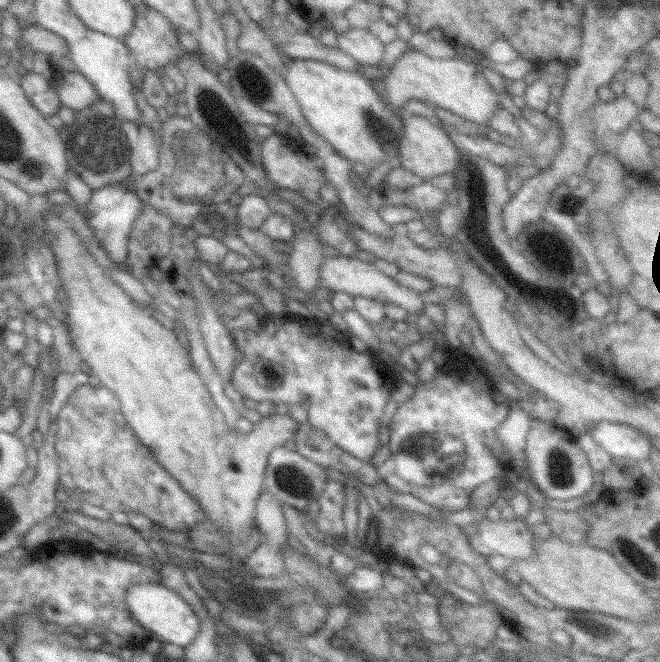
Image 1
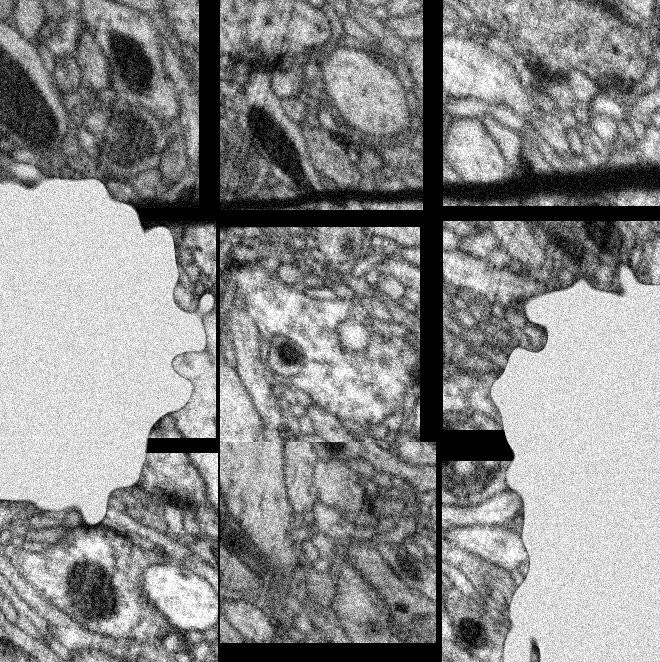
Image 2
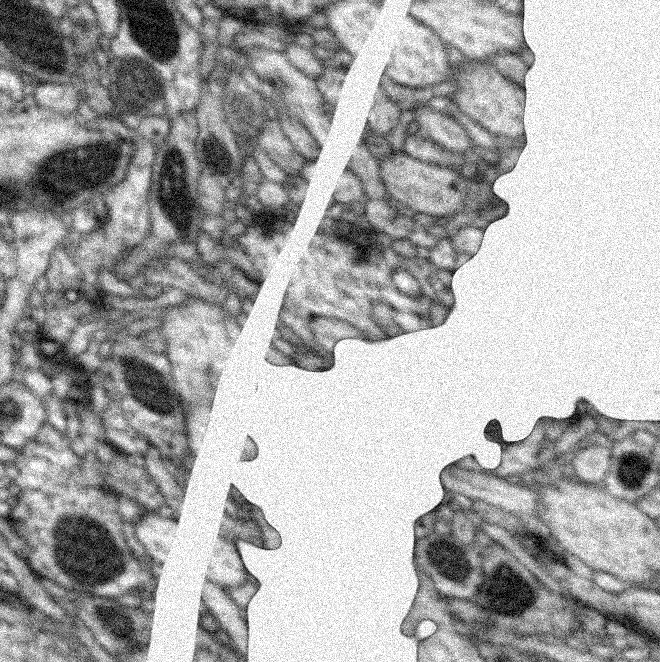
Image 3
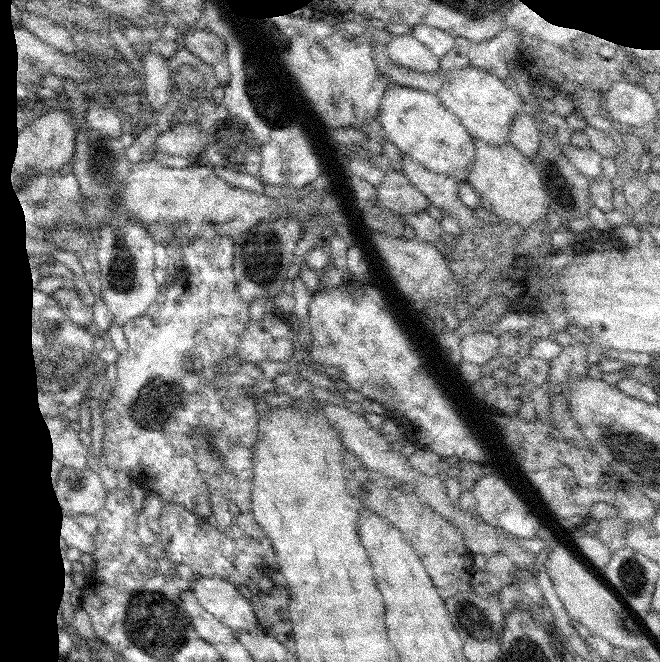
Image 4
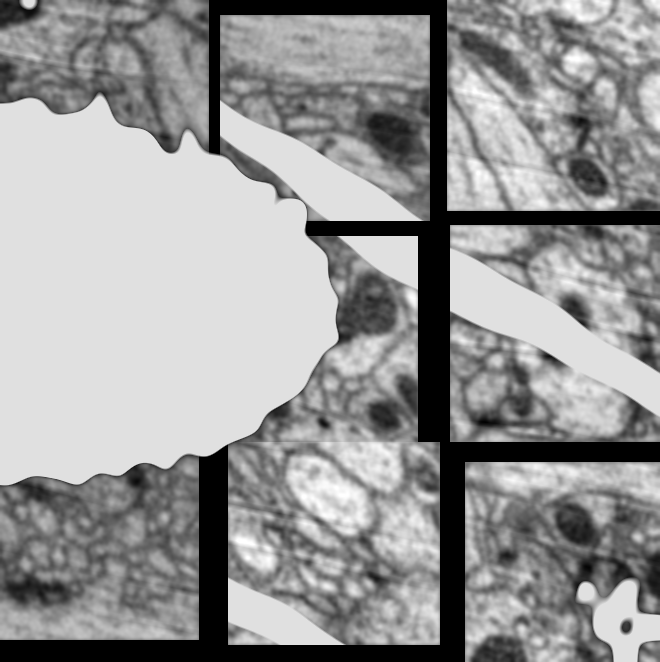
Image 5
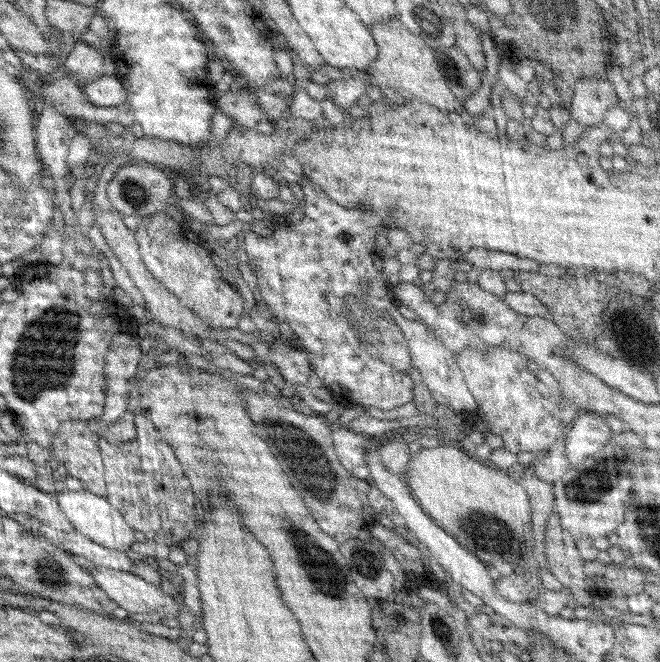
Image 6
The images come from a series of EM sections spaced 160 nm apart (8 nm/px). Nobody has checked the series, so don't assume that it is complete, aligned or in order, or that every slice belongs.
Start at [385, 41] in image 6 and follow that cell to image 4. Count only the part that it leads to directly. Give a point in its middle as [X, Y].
[505, 181]

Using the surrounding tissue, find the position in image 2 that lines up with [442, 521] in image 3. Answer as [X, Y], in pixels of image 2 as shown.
[388, 520]

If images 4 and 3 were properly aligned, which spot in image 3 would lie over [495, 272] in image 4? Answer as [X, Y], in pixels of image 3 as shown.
[469, 171]

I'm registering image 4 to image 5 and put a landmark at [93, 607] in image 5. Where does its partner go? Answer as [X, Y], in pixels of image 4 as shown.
[642, 249]

